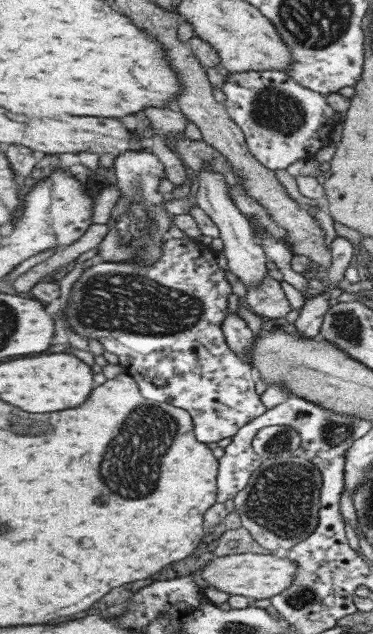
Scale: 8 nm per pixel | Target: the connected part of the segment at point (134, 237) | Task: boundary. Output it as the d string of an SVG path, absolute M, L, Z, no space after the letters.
M141 150L140 152L130 151L122 153L114 160L115 184L120 190L120 199L112 210L107 227L109 234L98 248L98 254L105 262L139 262L144 266L150 266L152 263L163 259L165 253L165 240L171 239L167 233L169 227L175 227L175 216L167 212L165 208L164 195L159 193L161 179L165 178L165 167L157 157L151 154L151 151Z

